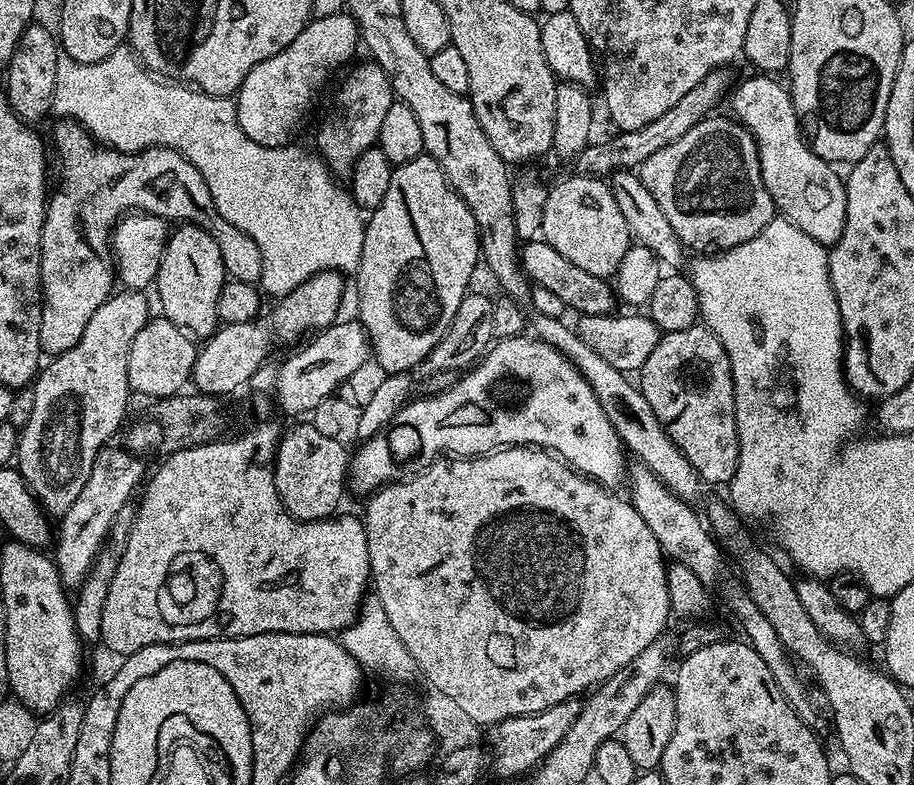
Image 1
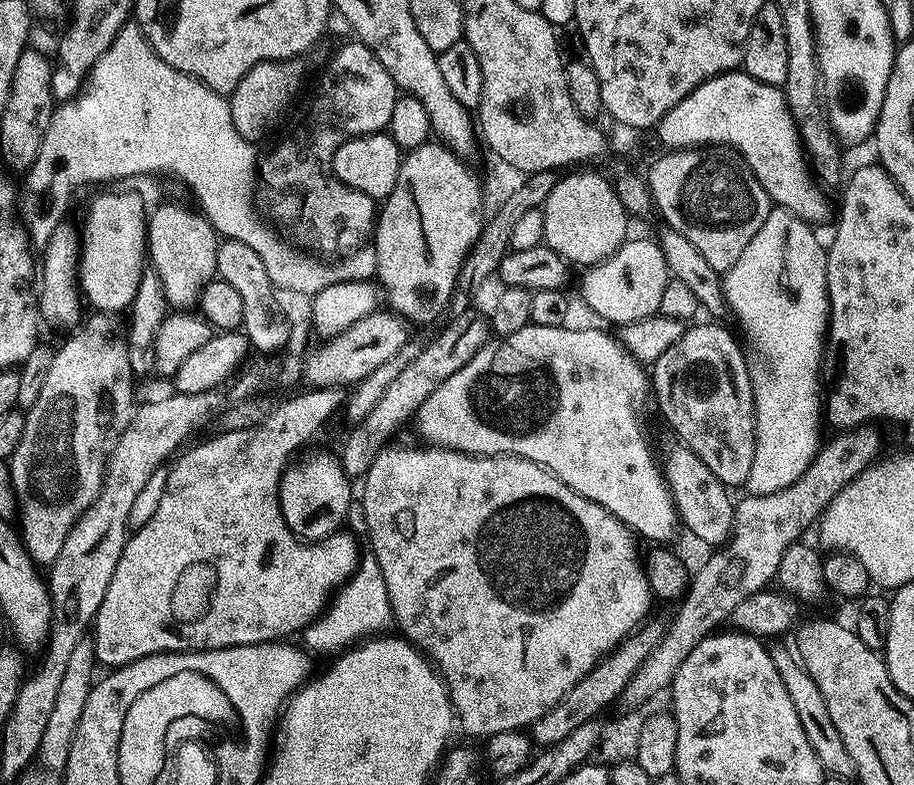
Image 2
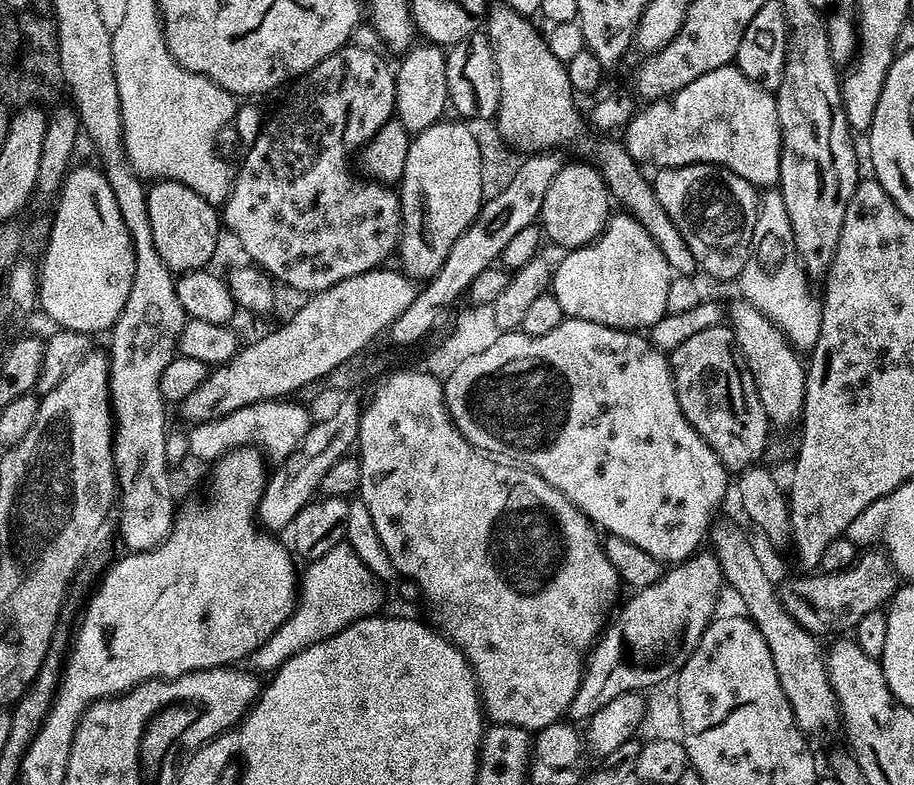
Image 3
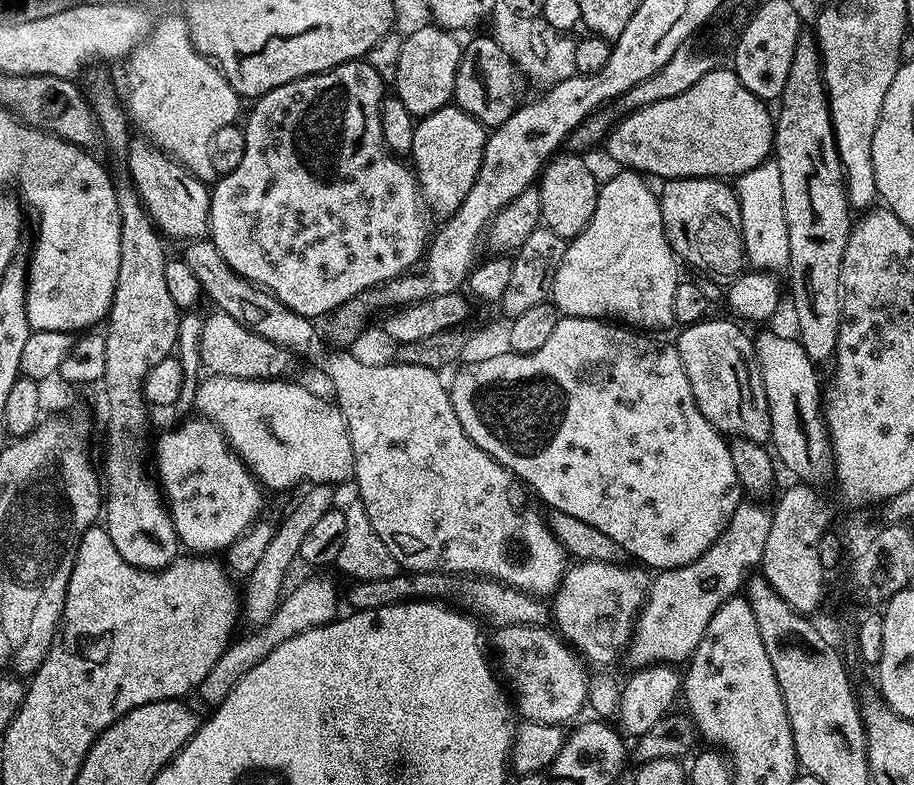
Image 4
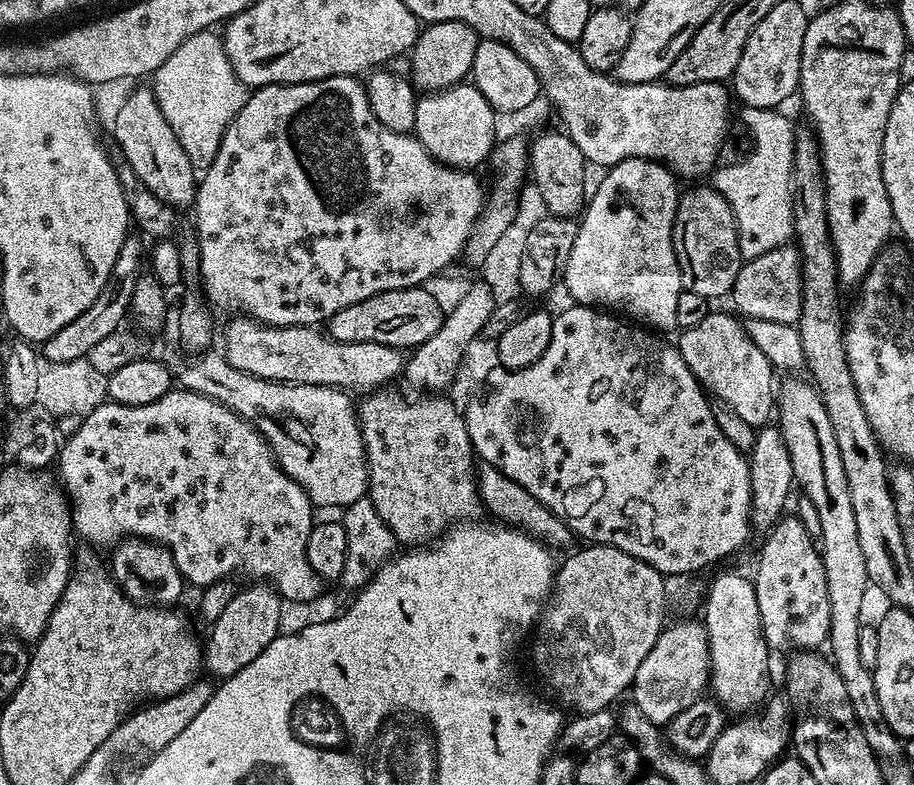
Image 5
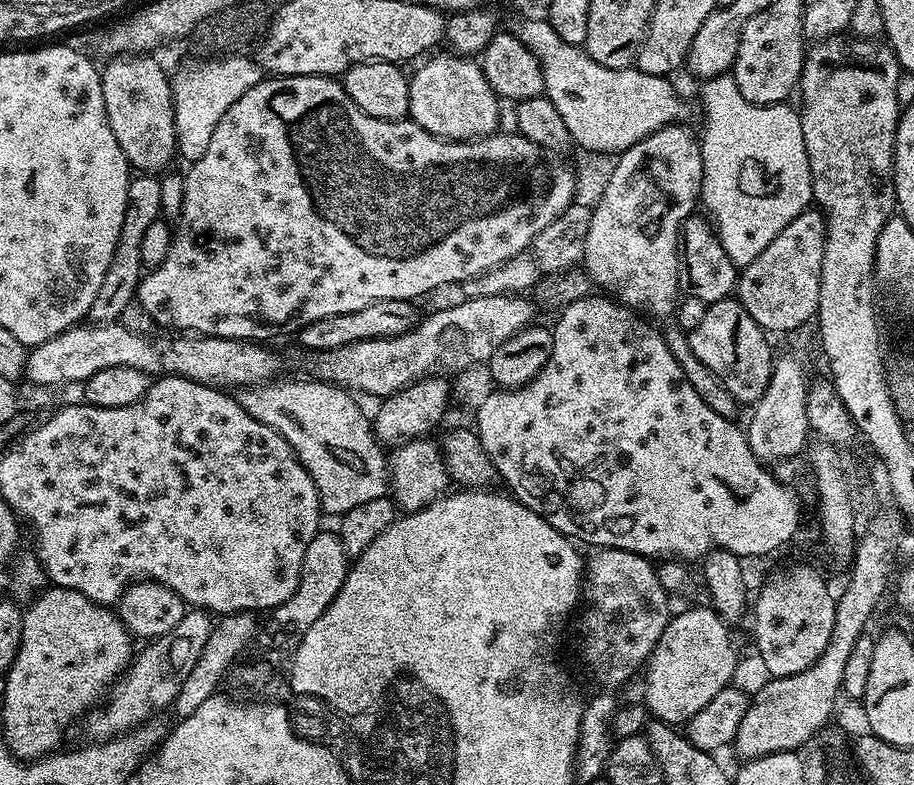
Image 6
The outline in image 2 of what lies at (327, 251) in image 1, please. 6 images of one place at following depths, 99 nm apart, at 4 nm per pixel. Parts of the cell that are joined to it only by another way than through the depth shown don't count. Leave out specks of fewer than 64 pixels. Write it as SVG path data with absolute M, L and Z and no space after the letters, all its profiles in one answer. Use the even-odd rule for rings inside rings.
M129 22L122 26L122 30L118 30L118 34L114 38L114 42L110 42L110 46L106 50L106 54L102 54L102 58L98 58L98 62L94 62L94 66L88 72L88 78L84 81L83 87L70 100L65 100L53 111L50 118L50 126L46 130L46 134L42 138L42 150L38 150L38 158L34 158L34 162L28 168L26 175L23 177L24 188L22 184L22 199L18 204L18 216L22 221L22 227L28 234L28 243L33 249L42 250L50 242L54 230L58 230L58 226L65 223L68 212L68 203L72 200L76 188L80 188L83 184L104 184L107 180L124 180L127 176L156 176L161 172L164 176L173 176L176 180L181 180L186 187L192 191L192 196L197 200L199 211L203 212L204 217L212 223L212 228L224 240L237 240L246 246L250 246L250 250L254 250L254 254L258 254L258 258L262 258L262 266L266 266L266 274L270 278L270 282L276 289L288 290L294 292L301 298L311 298L316 293L322 291L326 286L337 284L338 282L346 282L347 280L372 280L376 274L376 250L375 247L365 246L357 248L354 252L349 252L347 256L337 259L335 262L325 262L323 259L311 260L308 256L299 256L290 245L284 240L279 240L266 225L260 221L260 216L256 213L256 204L252 201L252 191L258 188L258 152L254 149L253 141L242 138L242 134L238 134L238 130L234 130L234 118L230 114L230 106L228 100L217 94L214 90L210 90L200 80L195 80L193 76L186 75L185 72L179 72L170 67L166 62L162 62L162 58L158 58L158 54L150 46L150 42L142 34L140 25L135 22Z

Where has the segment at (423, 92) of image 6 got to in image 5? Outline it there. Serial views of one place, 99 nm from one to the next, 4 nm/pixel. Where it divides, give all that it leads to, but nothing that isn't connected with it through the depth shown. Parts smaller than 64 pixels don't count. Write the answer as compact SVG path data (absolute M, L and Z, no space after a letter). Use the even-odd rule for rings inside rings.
M470 82L451 84L435 92L421 95L416 102L414 135L427 155L451 168L479 169L479 164L489 159L498 143L496 136L498 113L482 98Z

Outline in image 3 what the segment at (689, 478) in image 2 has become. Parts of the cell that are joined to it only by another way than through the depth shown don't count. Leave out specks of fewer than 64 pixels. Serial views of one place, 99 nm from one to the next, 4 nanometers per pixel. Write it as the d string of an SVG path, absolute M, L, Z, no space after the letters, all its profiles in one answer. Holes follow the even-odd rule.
M717 519L710 529L710 544L711 540L727 587L736 591L737 598L744 603L743 611L756 623L762 638L766 638L766 646L770 646L770 658L774 658L774 670L778 670L782 694L786 694L798 726L806 734L828 732L835 724L837 727L841 723L840 707L830 686L828 661L825 649L820 649L821 641L803 629L783 608L777 585L772 585L755 546L734 521Z

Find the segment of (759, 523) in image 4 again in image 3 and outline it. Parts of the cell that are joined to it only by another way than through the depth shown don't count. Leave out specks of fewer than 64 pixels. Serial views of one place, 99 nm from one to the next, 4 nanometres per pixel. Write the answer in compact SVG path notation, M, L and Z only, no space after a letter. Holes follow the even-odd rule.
M697 551L695 556L673 563L652 585L635 589L631 593L633 596L625 602L624 609L613 620L611 617L587 657L580 685L566 713L569 721L591 720L593 714L602 710L606 702L618 698L618 694L649 690L662 679L675 676L690 658L690 654L694 654L702 634L717 615L716 603L720 600L720 587L723 589L726 584L718 558L711 551L704 551Z

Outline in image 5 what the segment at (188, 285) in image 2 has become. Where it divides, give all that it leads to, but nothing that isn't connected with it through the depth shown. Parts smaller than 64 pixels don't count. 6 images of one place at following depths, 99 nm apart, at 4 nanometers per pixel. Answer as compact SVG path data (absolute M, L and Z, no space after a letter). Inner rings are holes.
M151 87L136 88L120 104L112 120L112 136L116 139L119 155L130 164L137 178L145 184L146 190L154 194L163 204L173 210L180 210L193 203L198 183L197 169L192 167L182 142L170 130L170 122L162 114Z

